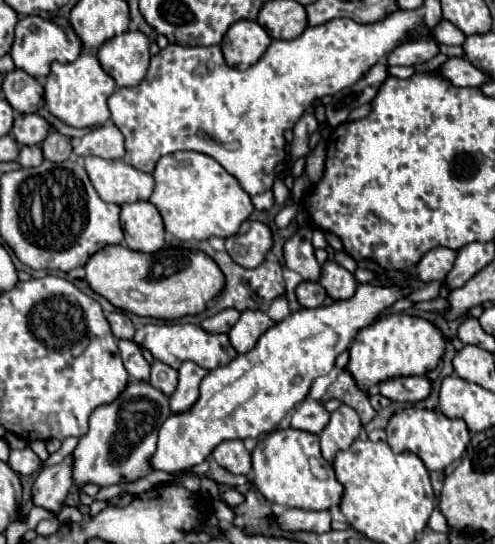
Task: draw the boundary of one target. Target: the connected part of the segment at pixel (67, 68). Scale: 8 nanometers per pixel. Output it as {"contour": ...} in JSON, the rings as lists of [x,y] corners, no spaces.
{"contour":[[[82,53],[72,63],[54,63],[52,65],[52,71],[50,71],[46,85],[44,85],[44,103],[54,117],[58,117],[60,121],[64,121],[70,127],[96,127],[96,125],[104,125],[110,119],[110,111],[108,111],[106,101],[114,93],[114,89],[116,89],[114,79],[100,67],[98,59],[94,55]]]}

